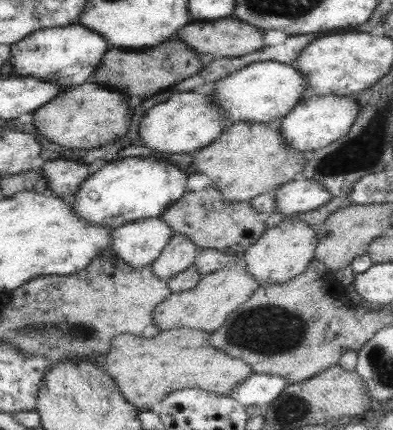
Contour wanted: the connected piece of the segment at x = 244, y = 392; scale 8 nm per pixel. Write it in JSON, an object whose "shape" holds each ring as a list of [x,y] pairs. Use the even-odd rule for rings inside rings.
{"shape":[[[252,373],[228,395],[243,404],[244,407],[254,404],[264,409],[265,406],[276,400],[276,396],[287,386],[287,382],[280,376]]]}

